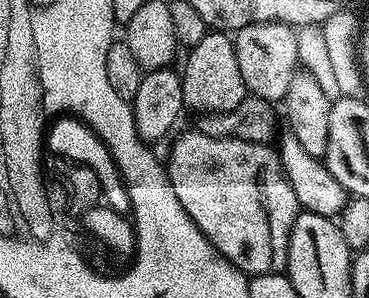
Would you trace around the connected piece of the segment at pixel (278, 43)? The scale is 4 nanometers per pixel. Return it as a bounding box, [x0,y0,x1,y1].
[235,22,300,102]

